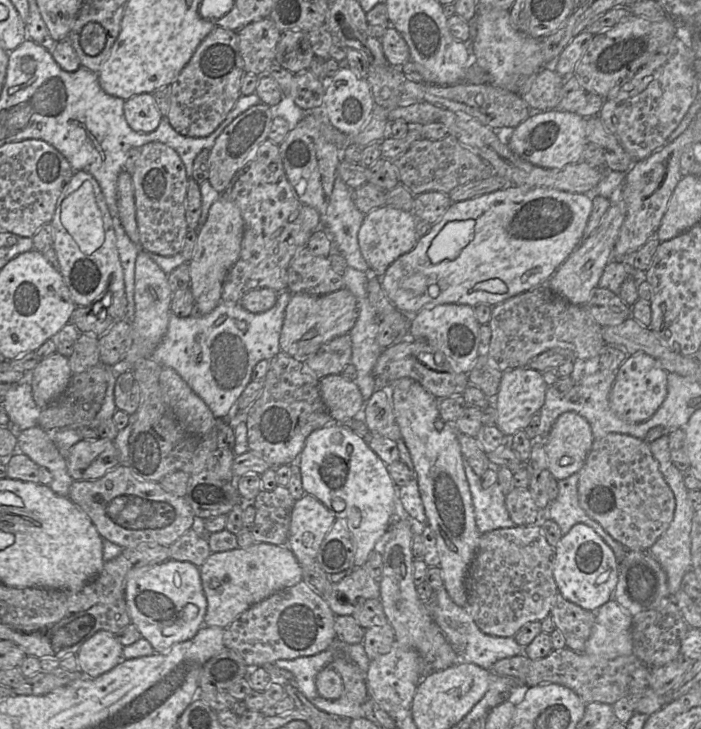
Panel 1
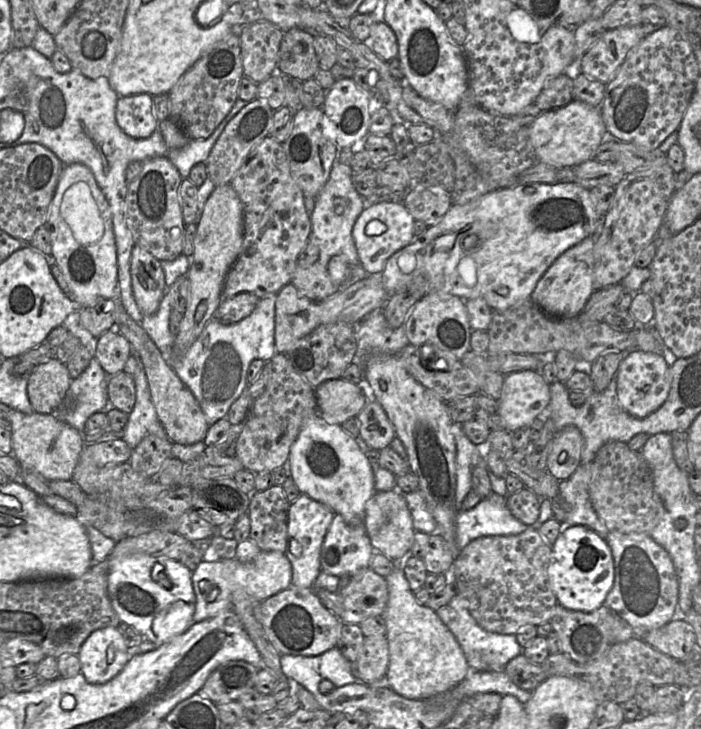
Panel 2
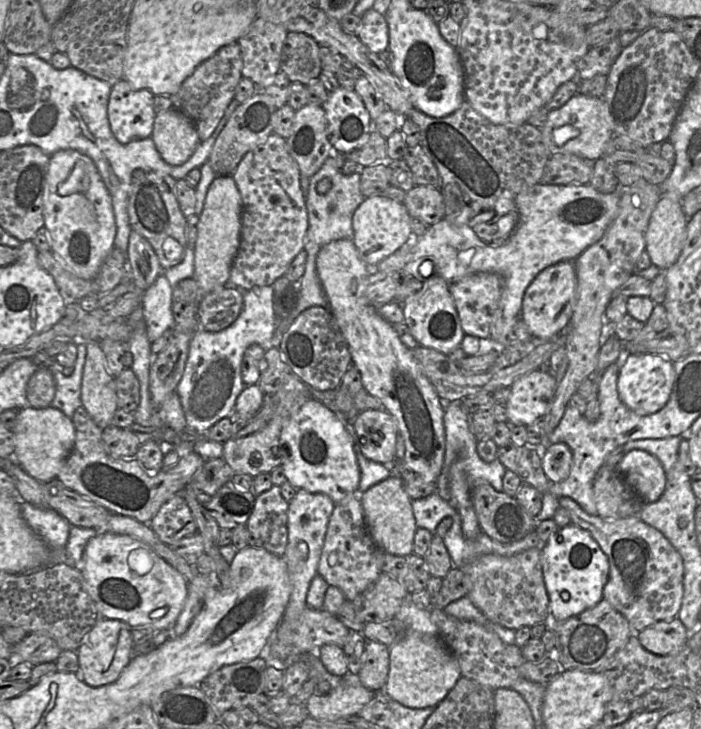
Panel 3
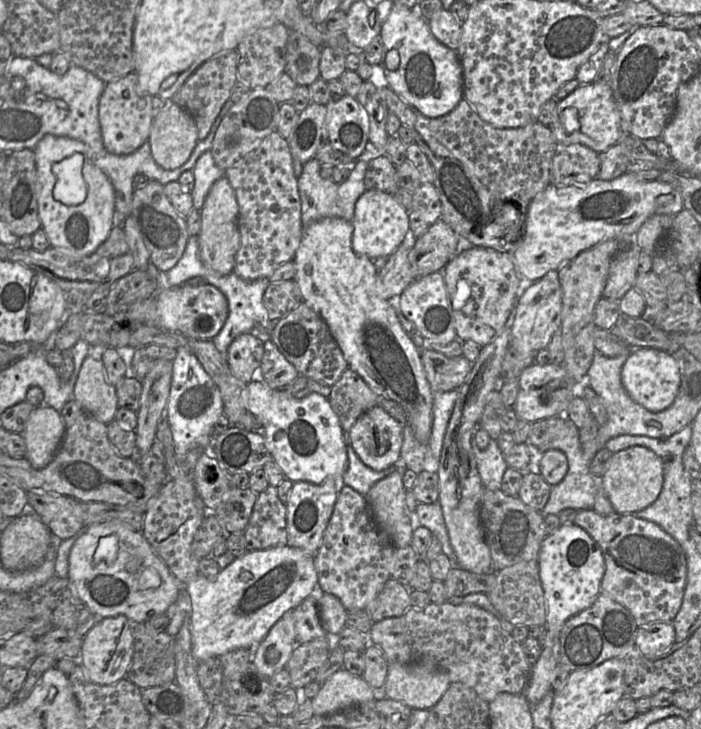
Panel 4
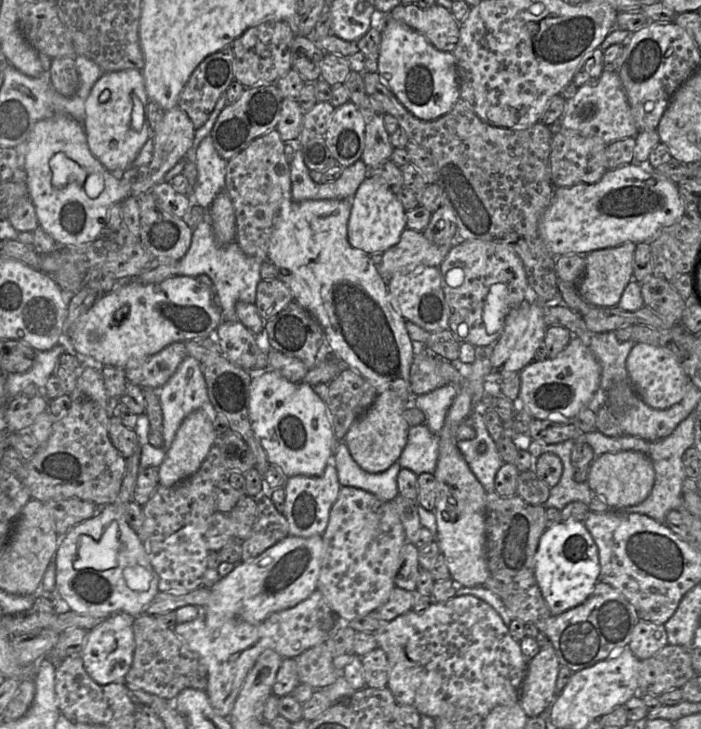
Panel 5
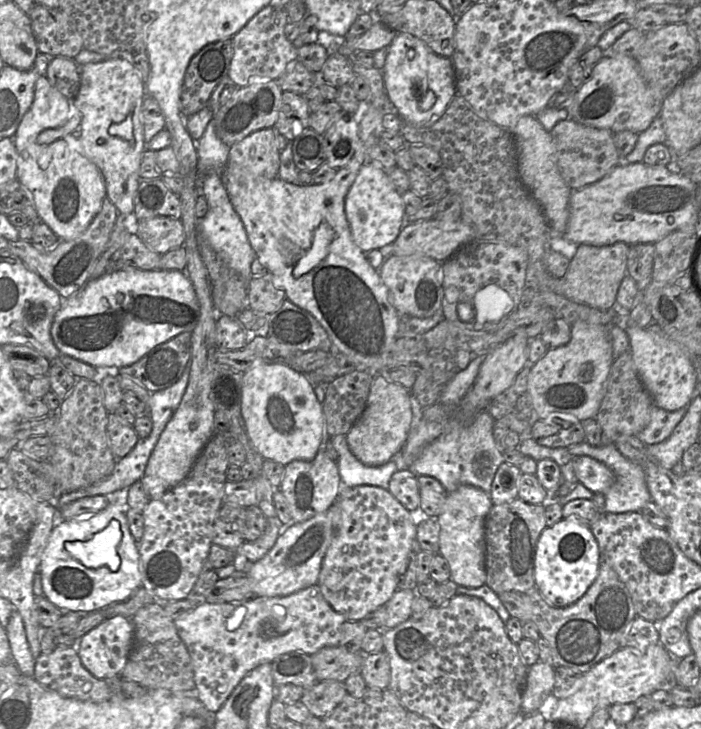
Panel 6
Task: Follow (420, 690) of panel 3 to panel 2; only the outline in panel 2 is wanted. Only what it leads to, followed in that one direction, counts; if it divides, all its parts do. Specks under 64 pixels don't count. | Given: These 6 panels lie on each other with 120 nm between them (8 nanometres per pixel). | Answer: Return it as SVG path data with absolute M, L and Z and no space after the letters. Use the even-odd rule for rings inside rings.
M395 561L395 568L386 577L389 598L382 614L386 621L386 638L389 644L389 666L386 673L388 687L397 694L413 700L428 700L443 694L458 685L470 672L464 652L449 628L442 622L436 611L420 605L411 590L403 570L403 561Z

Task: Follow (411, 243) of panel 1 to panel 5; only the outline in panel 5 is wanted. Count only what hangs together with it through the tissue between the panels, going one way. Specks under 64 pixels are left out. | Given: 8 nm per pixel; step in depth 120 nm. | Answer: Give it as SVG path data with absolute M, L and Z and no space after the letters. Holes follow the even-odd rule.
M368 175L358 187L347 224L348 242L368 254L384 253L396 245L406 229L406 210L388 184L379 176Z

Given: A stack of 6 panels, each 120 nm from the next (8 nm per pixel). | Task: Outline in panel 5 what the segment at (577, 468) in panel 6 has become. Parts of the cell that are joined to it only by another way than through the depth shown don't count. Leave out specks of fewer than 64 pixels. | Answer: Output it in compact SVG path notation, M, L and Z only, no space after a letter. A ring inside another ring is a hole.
M623 451L598 456L589 466L587 483L592 492L603 499L611 510L636 506L650 495L655 482L651 460L641 452Z

